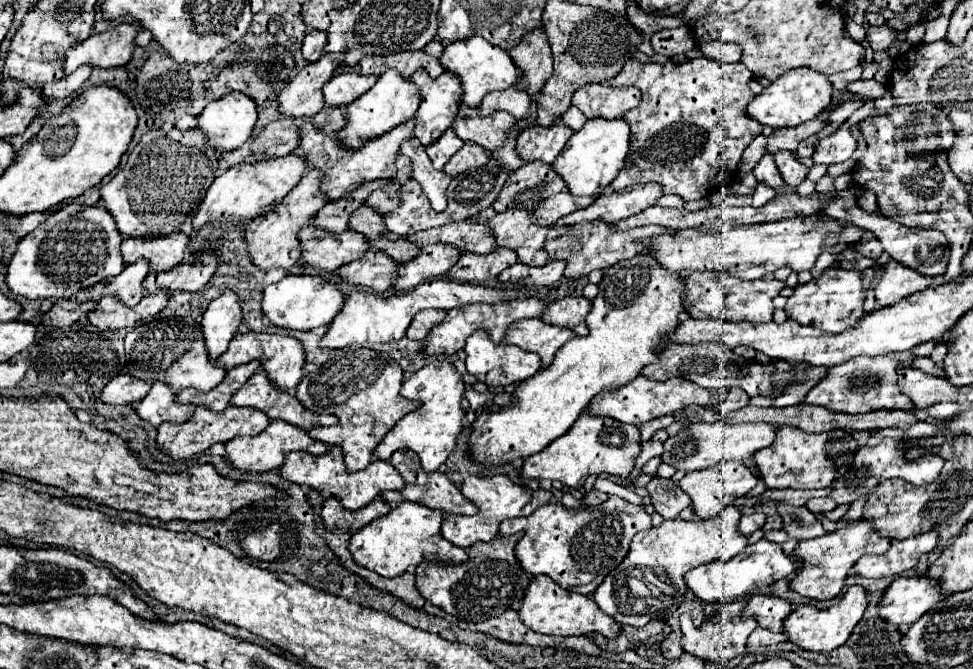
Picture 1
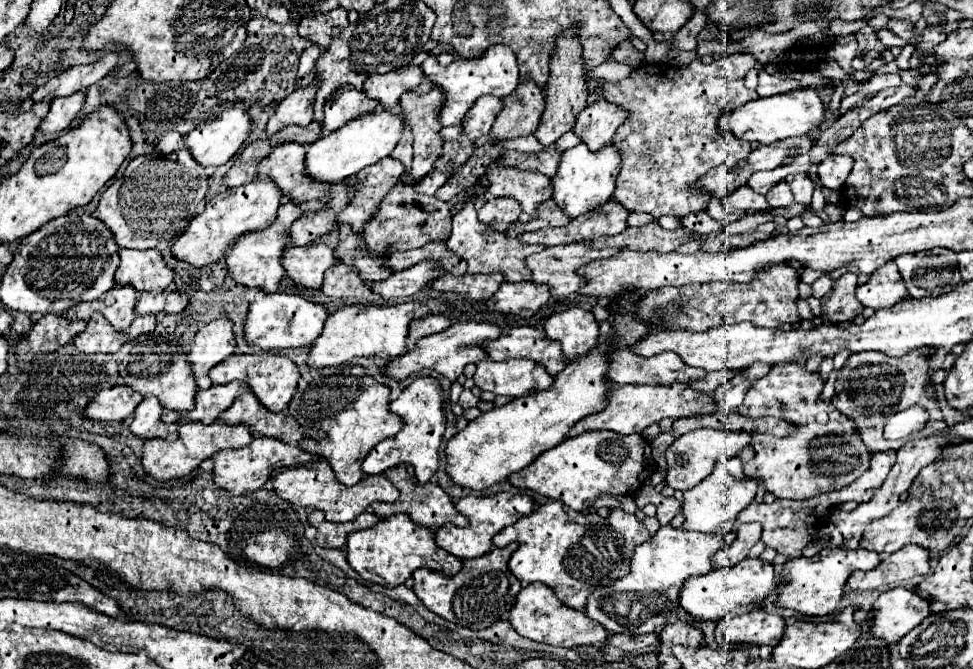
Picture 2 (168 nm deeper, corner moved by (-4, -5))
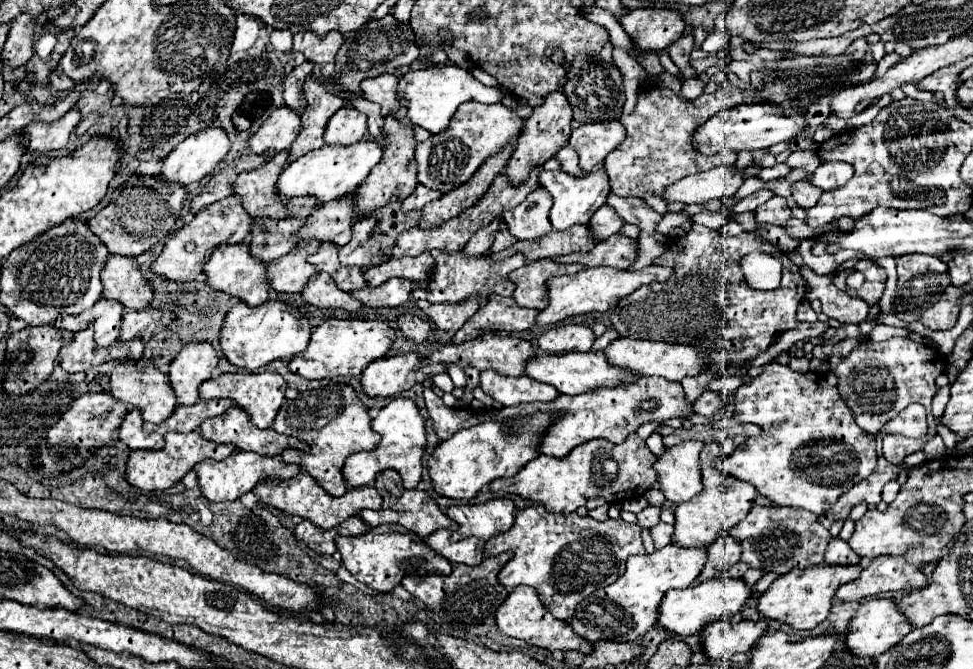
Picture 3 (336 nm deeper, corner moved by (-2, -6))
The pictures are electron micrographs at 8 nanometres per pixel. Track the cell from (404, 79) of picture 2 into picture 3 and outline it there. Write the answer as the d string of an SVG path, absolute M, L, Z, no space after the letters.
M385 73L385 75L373 77L373 79L367 77L361 81L365 99L379 103L383 117L387 117L389 113L395 113L401 107L399 99L397 99L397 83L399 83L399 77L393 73Z

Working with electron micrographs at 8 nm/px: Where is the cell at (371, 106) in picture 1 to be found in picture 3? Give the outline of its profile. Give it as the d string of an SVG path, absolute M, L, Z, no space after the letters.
M365 137L359 143L353 145L323 145L317 151L309 151L309 155L303 155L289 163L277 181L277 191L281 197L301 197L301 195L315 195L319 203L339 199L347 193L353 193L363 179L369 175L369 171L379 163L381 159L381 145L373 141L371 137Z

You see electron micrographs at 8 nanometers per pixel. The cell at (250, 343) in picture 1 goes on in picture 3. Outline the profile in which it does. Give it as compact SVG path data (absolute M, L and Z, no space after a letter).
M263 371L263 373L221 373L217 379L207 379L199 387L201 399L219 399L219 397L229 397L233 399L241 409L245 409L253 423L261 429L271 427L273 419L277 417L277 411L281 403L285 401L285 389L287 381L279 373Z

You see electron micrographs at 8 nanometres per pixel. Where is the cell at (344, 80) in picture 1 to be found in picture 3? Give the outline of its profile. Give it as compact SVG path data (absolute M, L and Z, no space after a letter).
M353 105L341 107L327 123L325 129L325 143L339 145L339 143L357 143L367 133L367 115L357 111Z

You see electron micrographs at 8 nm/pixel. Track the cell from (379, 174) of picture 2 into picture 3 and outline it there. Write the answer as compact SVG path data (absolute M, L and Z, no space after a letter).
M345 195L345 199L335 199L333 203L323 203L323 205L307 219L307 223L301 227L299 239L317 239L317 241L321 241L321 243L333 241L333 243L339 245L339 247L343 247L345 243L349 243L349 239L351 239L351 225L355 223L353 215L357 215L357 211L353 211L353 207L349 207L349 197L353 197L353 195Z

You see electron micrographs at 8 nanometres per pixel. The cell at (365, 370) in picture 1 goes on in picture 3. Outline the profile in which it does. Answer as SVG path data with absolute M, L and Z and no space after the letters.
M335 381L301 391L295 399L285 401L271 427L311 445L311 451L301 461L301 467L333 497L341 497L347 491L347 483L341 475L345 459L357 451L369 451L381 441L381 435L371 429L369 409L361 403L357 391L351 385L341 385Z

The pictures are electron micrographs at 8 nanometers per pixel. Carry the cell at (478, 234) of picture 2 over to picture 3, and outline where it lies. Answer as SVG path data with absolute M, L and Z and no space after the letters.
M431 251L431 255L435 257L437 265L435 265L435 271L433 271L433 277L429 283L429 289L431 289L427 295L429 303L457 303L457 301L463 301L471 295L479 295L481 301L485 303L491 293L511 297L513 295L513 281L509 281L507 275L525 263L523 255L511 255L501 261L493 261L489 255L469 257L469 255L463 255L463 251L453 251L453 253Z

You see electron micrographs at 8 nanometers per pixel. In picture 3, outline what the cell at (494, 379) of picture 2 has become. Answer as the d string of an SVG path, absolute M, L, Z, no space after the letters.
M483 371L479 387L501 405L521 405L533 401L553 401L557 391L551 385L535 381L527 375L505 377L497 371Z

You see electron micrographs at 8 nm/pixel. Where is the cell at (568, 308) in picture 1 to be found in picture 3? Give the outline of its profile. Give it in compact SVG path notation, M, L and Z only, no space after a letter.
M557 325L547 329L539 337L539 349L545 353L567 353L567 351L589 351L595 341L591 327L587 325Z

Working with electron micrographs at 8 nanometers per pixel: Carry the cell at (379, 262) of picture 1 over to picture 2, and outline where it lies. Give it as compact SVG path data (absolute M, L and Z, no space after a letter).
M335 264L325 272L321 292L331 298L339 298L345 304L375 304L377 294L371 292L369 284L359 282L359 276L351 266Z

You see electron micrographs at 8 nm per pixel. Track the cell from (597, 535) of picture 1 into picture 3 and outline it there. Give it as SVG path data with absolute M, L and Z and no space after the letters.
M531 505L515 515L515 523L509 531L491 537L485 545L487 555L499 555L513 551L513 559L499 571L499 583L507 589L517 585L531 585L537 589L543 605L557 619L571 619L575 607L601 587L617 581L625 571L629 555L643 555L641 527L637 523L625 523L623 519L607 519L603 523L591 517L577 517L577 523L567 515L549 513L541 505Z

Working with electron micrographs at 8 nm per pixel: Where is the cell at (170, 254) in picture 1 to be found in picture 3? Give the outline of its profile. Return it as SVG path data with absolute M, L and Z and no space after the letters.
M111 255L107 259L105 269L101 271L101 283L105 299L117 299L125 307L135 311L149 307L155 295L153 281L141 277L137 259L129 259L123 255Z

